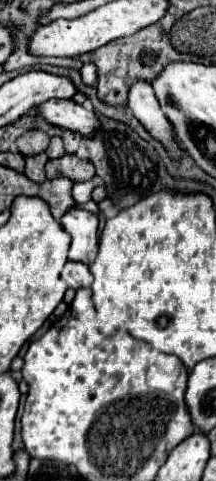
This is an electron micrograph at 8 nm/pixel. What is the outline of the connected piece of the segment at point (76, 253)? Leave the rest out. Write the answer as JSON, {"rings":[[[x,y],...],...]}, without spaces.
{"rings":[[[68,210],[60,224],[72,238],[68,260],[90,264],[98,254],[98,216],[86,210]]]}

